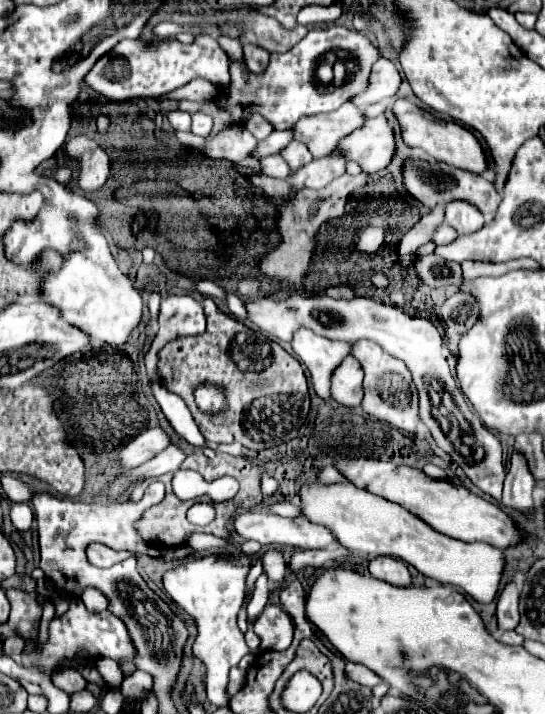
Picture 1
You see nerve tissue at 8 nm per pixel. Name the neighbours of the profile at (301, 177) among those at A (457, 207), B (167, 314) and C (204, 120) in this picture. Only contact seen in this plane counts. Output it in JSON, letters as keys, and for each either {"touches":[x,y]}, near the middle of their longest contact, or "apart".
{"A":"apart","B":"apart","C":"apart"}

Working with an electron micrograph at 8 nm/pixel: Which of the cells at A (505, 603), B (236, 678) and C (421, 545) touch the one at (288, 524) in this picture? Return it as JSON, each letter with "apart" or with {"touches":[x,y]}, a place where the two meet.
{"A":"apart","B":"apart","C":{"touches":[322,525]}}

